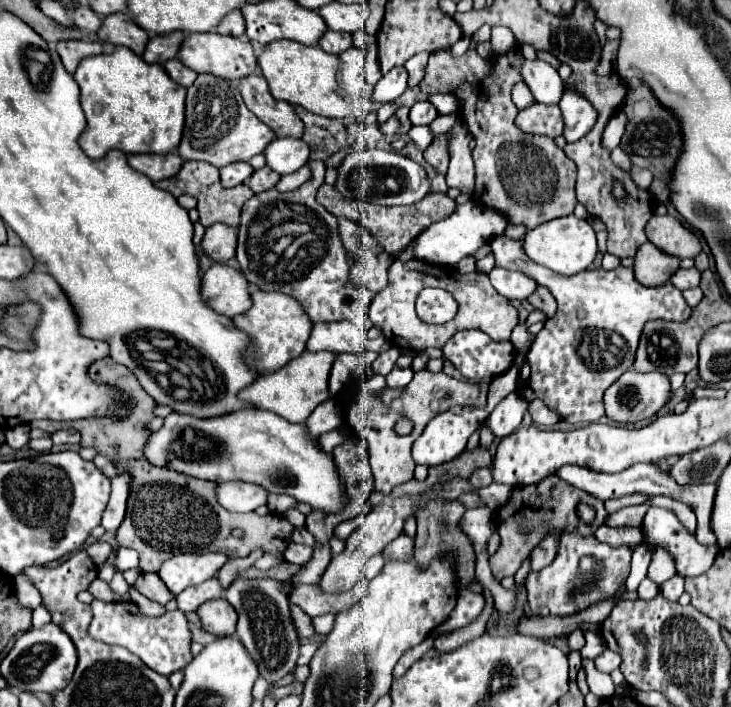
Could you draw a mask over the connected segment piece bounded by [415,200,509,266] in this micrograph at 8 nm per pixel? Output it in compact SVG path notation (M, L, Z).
M467 200L465 204L461 204L449 218L431 224L427 230L423 230L423 234L419 236L417 244L415 244L415 258L431 262L431 264L441 264L441 266L453 266L457 264L461 258L473 254L479 246L487 244L489 240L493 240L495 236L501 236L503 230L507 228L507 218L497 214L495 210L481 210L481 206L477 206L475 202Z

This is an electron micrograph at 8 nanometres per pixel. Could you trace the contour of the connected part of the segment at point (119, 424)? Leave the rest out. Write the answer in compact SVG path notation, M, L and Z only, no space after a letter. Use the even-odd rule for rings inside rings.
M105 356L89 366L89 378L93 382L105 382L115 386L117 390L133 396L133 408L127 418L83 418L75 422L53 422L53 420L35 420L31 428L39 428L43 432L57 432L65 428L77 428L81 432L81 446L93 448L101 456L107 456L115 462L117 472L131 474L131 492L127 500L127 514L123 524L117 530L119 546L135 548L141 554L139 566L143 572L157 572L159 564L167 560L171 554L179 552L223 552L229 558L243 558L253 548L279 550L283 552L291 542L291 522L281 514L267 514L257 516L255 512L249 514L233 514L223 510L215 498L217 482L207 482L191 476L183 476L175 470L151 466L143 454L143 446L149 438L147 424L155 416L153 410L157 402L139 386L139 380L125 368L119 366L111 356ZM241 528L245 530L245 538L233 538L231 530Z

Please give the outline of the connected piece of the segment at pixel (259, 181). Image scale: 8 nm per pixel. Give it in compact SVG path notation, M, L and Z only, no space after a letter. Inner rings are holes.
M265 166L265 168L261 168L261 170L255 170L253 174L251 174L251 178L249 178L249 188L253 190L253 192L265 192L265 190L271 190L271 188L275 188L275 184L279 182L279 174L277 172L273 172L269 166Z

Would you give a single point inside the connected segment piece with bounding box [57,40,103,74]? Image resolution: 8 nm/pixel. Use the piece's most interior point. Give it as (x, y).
(72, 52)

